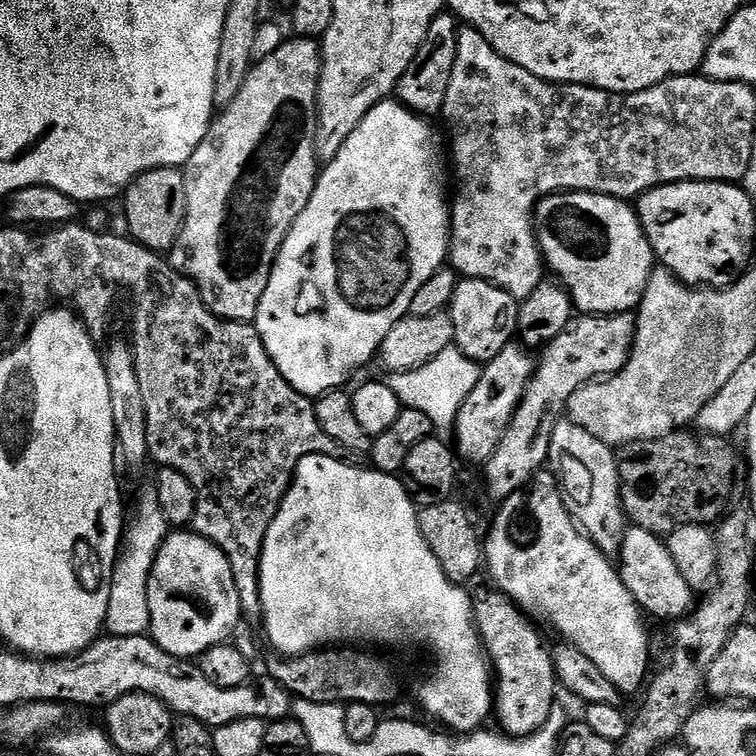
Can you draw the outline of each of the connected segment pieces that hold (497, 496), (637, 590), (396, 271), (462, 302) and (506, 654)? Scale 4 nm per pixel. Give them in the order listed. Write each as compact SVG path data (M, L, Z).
M617 312L614 316L573 315L566 330L543 349L544 357L539 357L535 365L498 450L482 465L484 488L490 499L503 502L531 484L536 473L548 464L550 438L554 438L554 426L565 419L570 398L580 388L621 372L630 358L635 337L636 318L632 312Z
M633 526L625 531L618 557L618 571L626 590L634 594L641 613L649 617L652 615L656 620L676 622L692 611L693 590L690 586L686 586L686 578L682 578L674 558L670 558L667 543L654 533Z
M389 98L384 100L378 106L374 106L374 110L370 110L370 114L366 114L366 118L362 118L362 122L354 130L354 134L350 134L350 138L346 138L346 142L342 142L342 150L338 150L338 154L333 160L327 161L323 165L322 171L316 182L314 194L310 194L310 202L306 202L306 210L302 210L302 214L298 214L298 218L294 222L294 226L290 230L290 234L286 234L286 238L280 247L280 253L276 256L276 261L272 267L272 282L270 285L270 304L272 300L272 308L276 311L276 336L280 339L280 348L284 352L288 352L288 368L286 364L286 375L290 386L295 392L300 392L303 396L315 398L325 396L327 392L334 392L345 387L344 383L355 374L359 368L367 366L371 360L379 353L382 342L386 338L386 334L390 334L390 330L394 330L394 326L402 317L409 315L414 302L414 294L418 294L418 290L422 290L422 286L426 286L426 282L430 282L430 278L434 278L434 274L445 267L446 261L450 256L450 188L444 185L444 164L446 168L446 160L440 156L436 156L436 136L432 133L432 128L428 124L429 121L423 115L417 114L405 108L403 104L395 99Z
M461 279L456 285L450 305L454 322L454 344L466 358L487 362L502 354L507 344L517 335L516 323L520 304L506 290L485 280Z
M476 582L471 585L472 617L476 623L476 632L480 636L481 645L494 669L494 716L500 719L507 735L512 738L532 738L536 732L552 716L552 707L556 704L558 681L552 665L552 654L549 645L544 645L542 637L536 633L537 625L525 616L512 600L505 596L499 588L487 583Z

